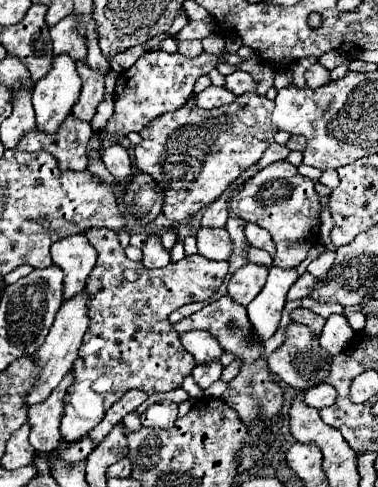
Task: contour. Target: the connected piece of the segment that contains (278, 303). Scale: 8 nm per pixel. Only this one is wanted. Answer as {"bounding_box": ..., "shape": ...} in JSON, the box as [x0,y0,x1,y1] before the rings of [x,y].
{"bounding_box":[248,266,296,340],"shape":[[[272,266],[268,282],[260,290],[260,294],[248,304],[248,318],[260,340],[268,340],[278,330],[282,308],[286,304],[286,294],[296,280],[296,268]]]}

